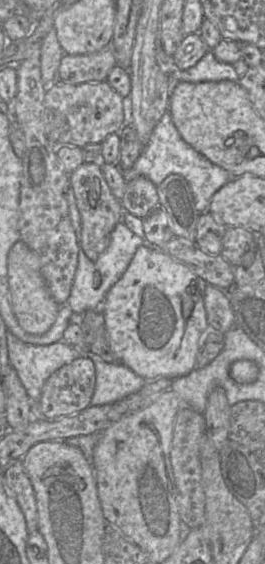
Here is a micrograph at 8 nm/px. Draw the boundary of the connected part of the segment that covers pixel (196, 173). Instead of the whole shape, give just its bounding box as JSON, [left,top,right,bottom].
[122,110,233,213]

